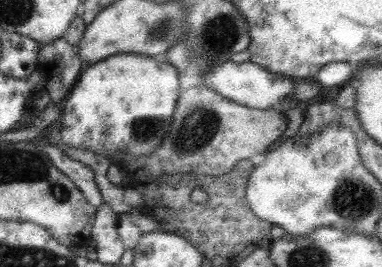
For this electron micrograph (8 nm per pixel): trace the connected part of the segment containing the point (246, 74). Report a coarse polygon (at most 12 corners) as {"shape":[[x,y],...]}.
{"shape":[[251,62],[214,64],[203,83],[250,108],[278,108],[291,78]]}

